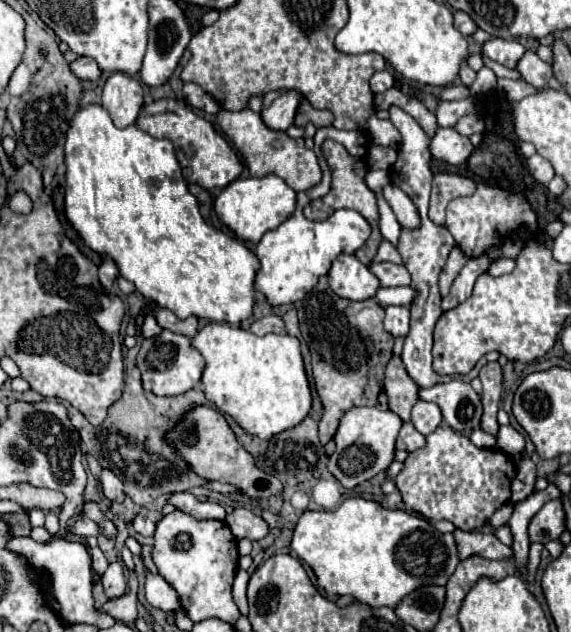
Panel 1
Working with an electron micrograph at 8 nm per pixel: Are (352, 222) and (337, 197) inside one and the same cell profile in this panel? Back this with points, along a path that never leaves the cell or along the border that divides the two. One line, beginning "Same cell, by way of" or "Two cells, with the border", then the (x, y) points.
Two cells, with the border (311, 200), (304, 208), (305, 217), (311, 221), (327, 220), (335, 211), (344, 208), (354, 209), (367, 219), (372, 227), (371, 236), (355, 254)

